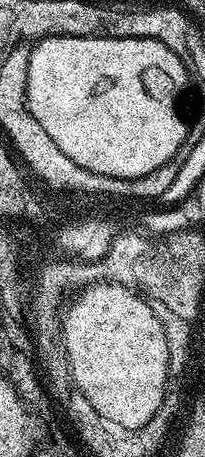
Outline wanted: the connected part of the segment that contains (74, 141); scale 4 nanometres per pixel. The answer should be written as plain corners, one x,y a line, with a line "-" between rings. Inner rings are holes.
48,36
45,40
39,40
30,48
30,61
26,71
26,105
30,112
48,130
48,138
68,154
78,166
85,170
94,171
98,175
111,176
113,179
138,179
148,175
158,167
164,166
177,154
178,147
185,142
188,133
187,121
182,121
178,113
178,99
182,96
182,87
188,80
188,68
168,46
164,46
158,40
145,40
144,38
76,38
75,36

